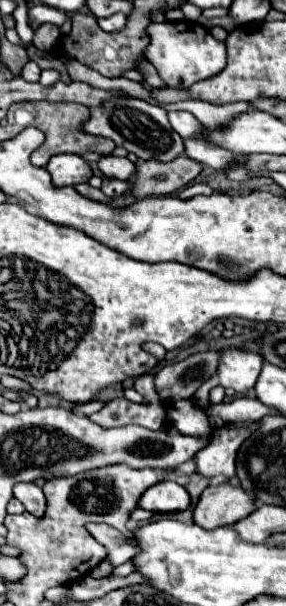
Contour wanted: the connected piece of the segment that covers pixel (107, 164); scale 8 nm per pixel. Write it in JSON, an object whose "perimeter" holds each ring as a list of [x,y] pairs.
{"perimeter":[[[105,156],[99,160],[99,170],[107,178],[117,178],[117,180],[129,180],[135,172],[137,166],[129,158],[117,158],[117,156]]]}

